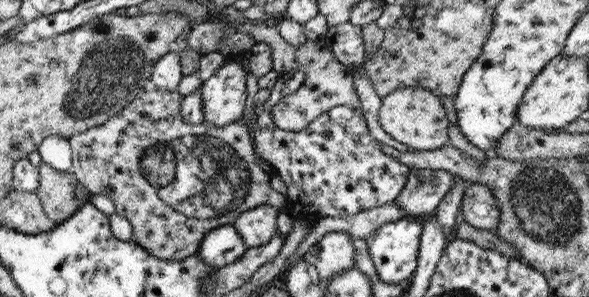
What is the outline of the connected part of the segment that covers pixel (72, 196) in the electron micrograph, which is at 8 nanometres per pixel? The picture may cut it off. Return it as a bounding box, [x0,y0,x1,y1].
[37,165,89,225]

